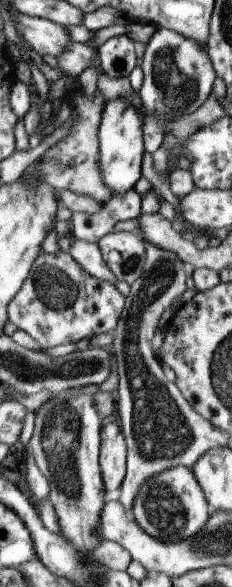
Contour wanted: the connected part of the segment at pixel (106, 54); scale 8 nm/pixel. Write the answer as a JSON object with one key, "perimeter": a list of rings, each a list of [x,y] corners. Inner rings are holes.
{"perimeter":[[[127,35],[108,38],[96,48],[100,70],[109,78],[125,78],[135,66],[133,41]]]}

